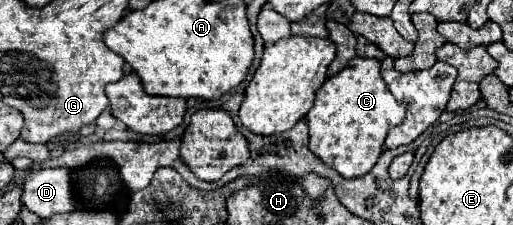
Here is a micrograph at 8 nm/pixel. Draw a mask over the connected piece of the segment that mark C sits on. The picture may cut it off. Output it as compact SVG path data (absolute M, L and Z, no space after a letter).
M356 56L344 70L318 88L316 102L306 116L310 126L308 148L344 178L364 176L382 154L388 130L402 122L404 112L406 106L390 94L380 76L380 62Z

